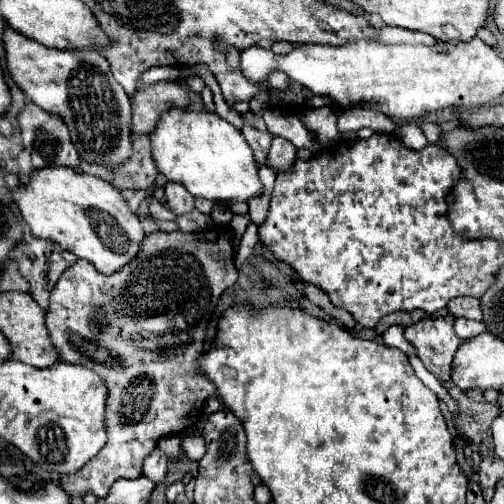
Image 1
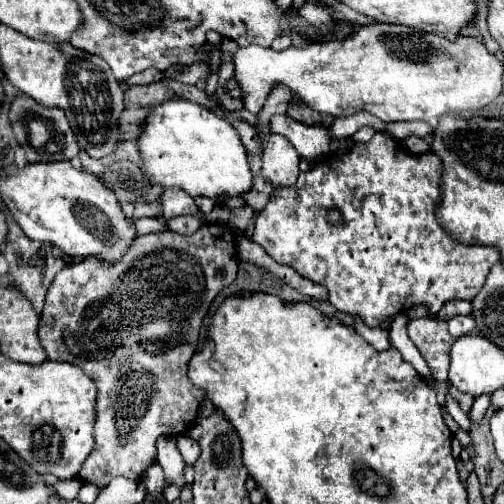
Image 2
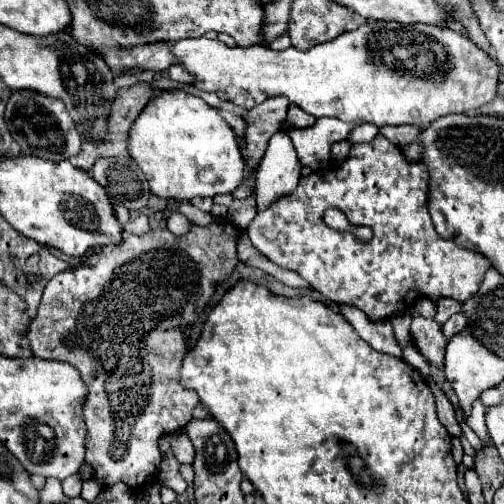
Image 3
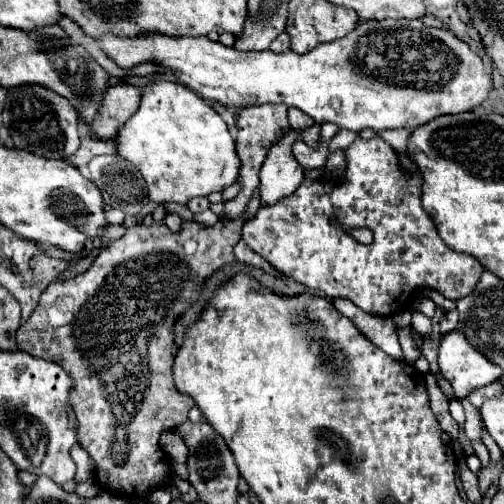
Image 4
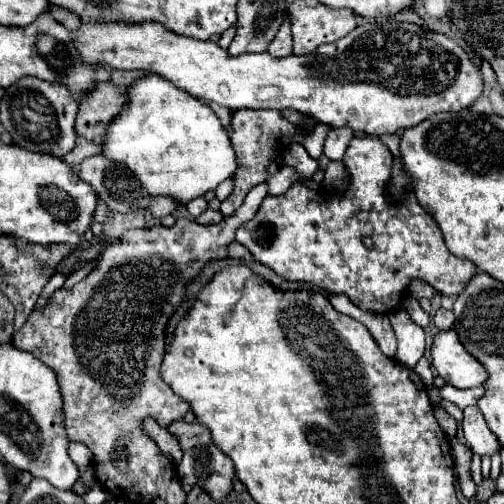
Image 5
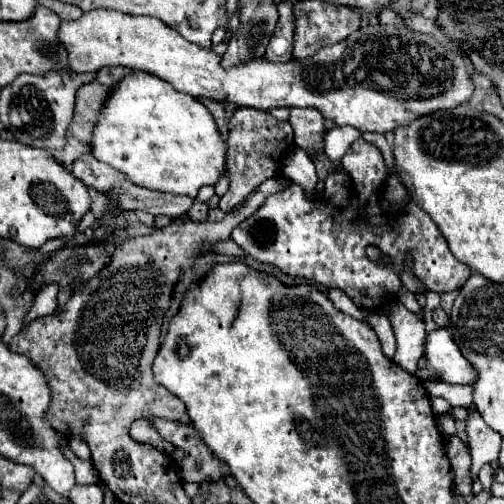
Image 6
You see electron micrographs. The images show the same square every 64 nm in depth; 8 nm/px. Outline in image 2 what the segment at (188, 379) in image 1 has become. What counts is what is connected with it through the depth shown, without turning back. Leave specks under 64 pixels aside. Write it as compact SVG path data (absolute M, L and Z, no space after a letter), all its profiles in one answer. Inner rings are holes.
M220 224L202 226L190 236L164 230L138 236L132 240L132 246L128 246L128 252L112 264L88 256L82 262L66 266L52 280L40 316L40 346L48 360L80 366L98 388L94 424L96 448L92 448L80 470L84 480L90 480L100 488L108 486L110 478L116 476L140 482L148 464L156 462L158 436L186 432L196 420L204 392L190 384L186 378L186 366L196 350L198 332L212 300L236 278L238 258L234 248L232 230Z

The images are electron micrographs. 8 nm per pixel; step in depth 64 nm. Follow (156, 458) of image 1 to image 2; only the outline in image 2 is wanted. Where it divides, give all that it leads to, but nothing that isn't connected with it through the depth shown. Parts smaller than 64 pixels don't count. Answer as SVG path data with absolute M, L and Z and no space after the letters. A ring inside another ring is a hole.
M152 464L148 470L146 470L146 486L150 490L150 494L158 496L158 490L162 490L162 482L164 482L164 474L162 474L162 468L160 464Z

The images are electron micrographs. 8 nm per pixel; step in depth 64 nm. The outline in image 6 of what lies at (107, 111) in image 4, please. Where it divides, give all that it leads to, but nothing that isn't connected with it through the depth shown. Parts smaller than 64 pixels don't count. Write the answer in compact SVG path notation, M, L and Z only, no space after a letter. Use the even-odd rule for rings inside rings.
M100 82L82 84L76 90L76 104L74 104L74 118L68 126L68 134L80 142L90 142L94 122L98 118L98 110L102 100L106 98L108 88Z

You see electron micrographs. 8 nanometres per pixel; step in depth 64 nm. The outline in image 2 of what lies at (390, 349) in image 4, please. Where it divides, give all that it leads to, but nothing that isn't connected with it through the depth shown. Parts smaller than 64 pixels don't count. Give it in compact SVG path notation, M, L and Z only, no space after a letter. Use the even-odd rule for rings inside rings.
M352 316L352 322L354 322L354 328L356 332L368 340L368 344L372 344L376 350L388 350L392 344L390 344L390 334L386 328L370 328L360 316Z

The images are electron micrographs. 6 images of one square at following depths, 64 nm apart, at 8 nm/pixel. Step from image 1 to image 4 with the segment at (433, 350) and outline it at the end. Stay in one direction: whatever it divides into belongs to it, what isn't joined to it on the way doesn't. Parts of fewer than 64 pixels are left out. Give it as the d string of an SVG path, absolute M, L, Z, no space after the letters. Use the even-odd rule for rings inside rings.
M412 310L412 328L414 328L418 334L426 336L426 334L432 332L432 322L430 322L430 318L424 316L420 310Z

